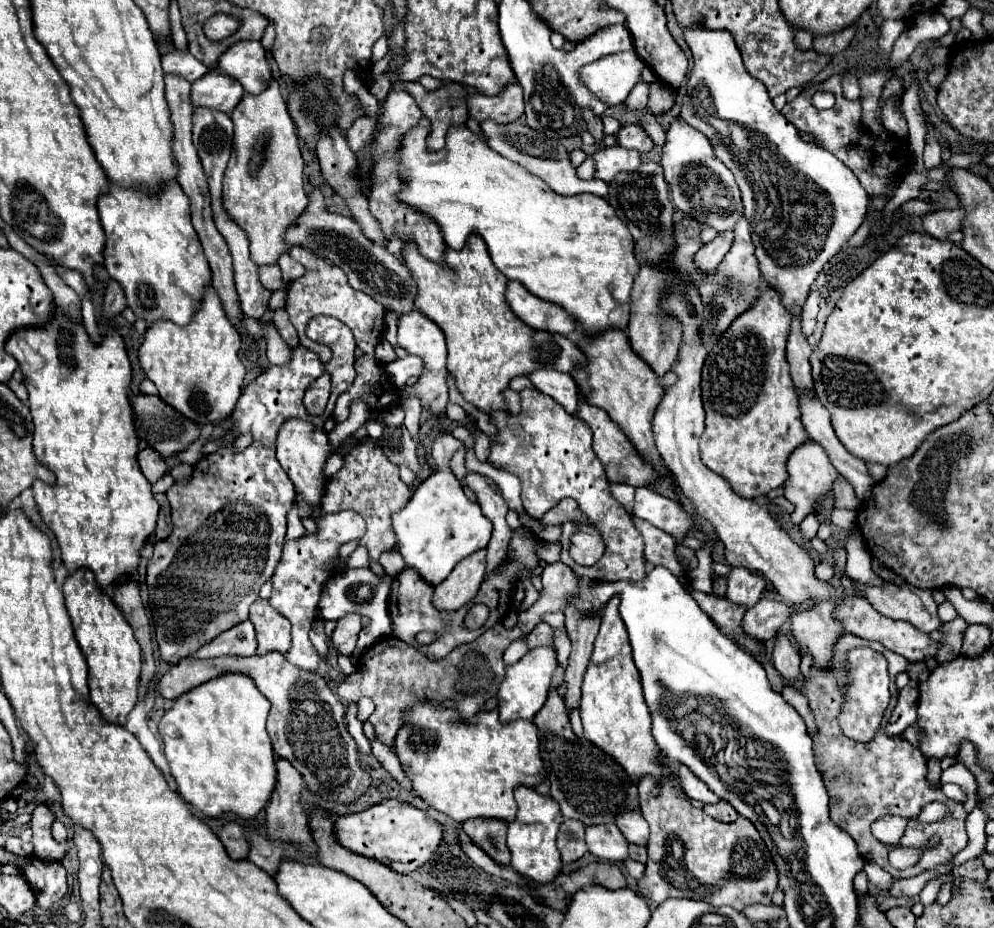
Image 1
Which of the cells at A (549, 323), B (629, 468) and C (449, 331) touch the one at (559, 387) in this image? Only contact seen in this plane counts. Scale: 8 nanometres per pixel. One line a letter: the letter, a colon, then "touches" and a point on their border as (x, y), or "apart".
A: apart
B: touches (577, 402)
C: touches (547, 367)

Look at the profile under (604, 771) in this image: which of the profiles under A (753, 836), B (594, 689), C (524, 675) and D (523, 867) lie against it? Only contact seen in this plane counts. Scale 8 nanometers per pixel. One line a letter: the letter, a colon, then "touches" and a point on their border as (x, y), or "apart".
A: touches (638, 797)
B: touches (611, 756)
C: touches (543, 703)
D: touches (558, 806)

